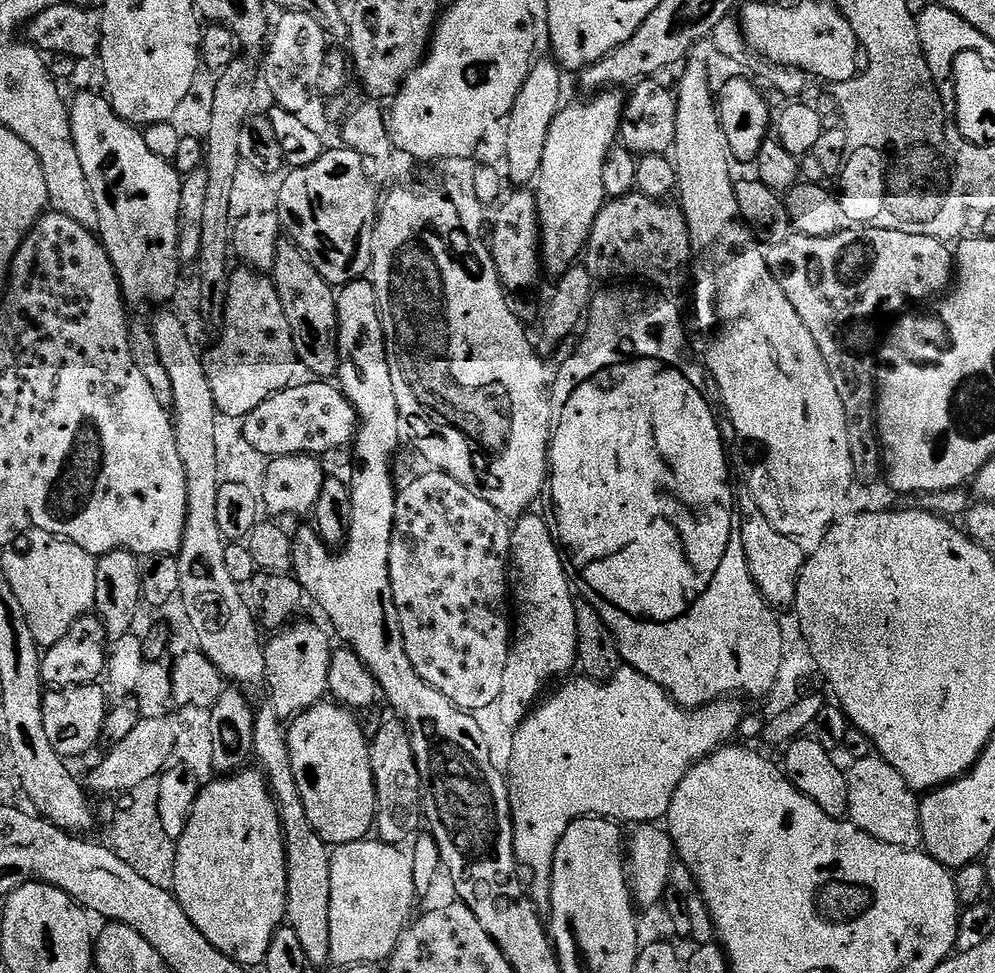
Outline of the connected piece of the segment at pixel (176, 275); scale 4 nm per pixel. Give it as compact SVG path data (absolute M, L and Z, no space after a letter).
M80 92L73 100L70 100L70 119L72 121L72 140L76 144L78 150L78 158L82 162L82 170L86 174L86 182L88 188L92 191L92 201L96 203L96 213L98 214L98 235L104 245L104 249L108 251L112 265L116 268L116 277L120 280L120 290L124 294L125 301L129 305L132 304L160 304L156 306L164 306L168 299L176 292L176 287L180 284L180 271L182 265L176 251L178 250L178 238L180 231L178 230L178 210L180 209L180 186L182 176L176 171L175 167L169 161L164 160L158 154L150 150L144 141L144 133L135 124L130 124L123 117L118 116L112 103L109 102L107 95L96 92Z

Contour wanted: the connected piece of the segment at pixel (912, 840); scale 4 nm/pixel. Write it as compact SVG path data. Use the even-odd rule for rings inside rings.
M873 754L864 760L855 761L851 765L852 769L847 769L848 777L848 814L847 819L855 824L866 834L870 834L875 840L881 840L884 844L889 844L895 848L907 848L916 850L921 847L920 839L920 806L917 793L913 792L911 786L894 770L885 760L881 760L879 755Z

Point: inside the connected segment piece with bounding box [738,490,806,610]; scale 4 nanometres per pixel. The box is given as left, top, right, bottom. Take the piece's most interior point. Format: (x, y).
(774, 561)

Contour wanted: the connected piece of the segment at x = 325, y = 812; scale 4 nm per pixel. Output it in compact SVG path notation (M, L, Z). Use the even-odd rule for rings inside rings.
M321 702L297 716L286 728L290 762L294 770L298 794L306 810L306 818L310 826L314 826L314 830L329 846L365 839L373 831L376 822L377 800L369 748L370 736L365 731L361 717L359 720L356 716L359 715L343 704Z

